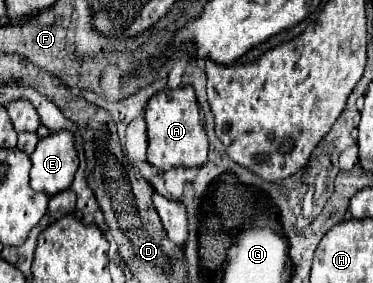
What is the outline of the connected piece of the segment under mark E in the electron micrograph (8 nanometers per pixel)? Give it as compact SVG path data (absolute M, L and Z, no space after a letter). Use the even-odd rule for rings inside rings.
M66 130L42 138L30 156L30 186L36 192L54 196L70 188L78 170L78 154L74 148L74 136Z

